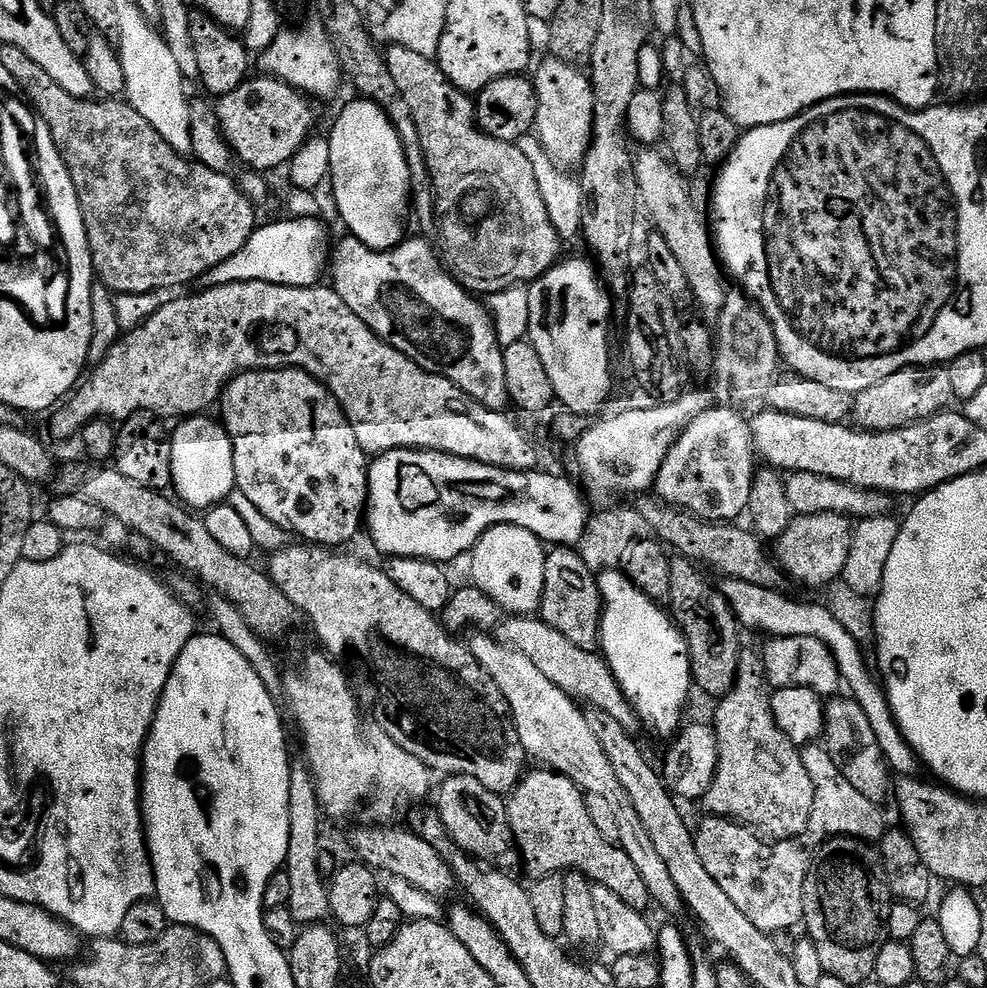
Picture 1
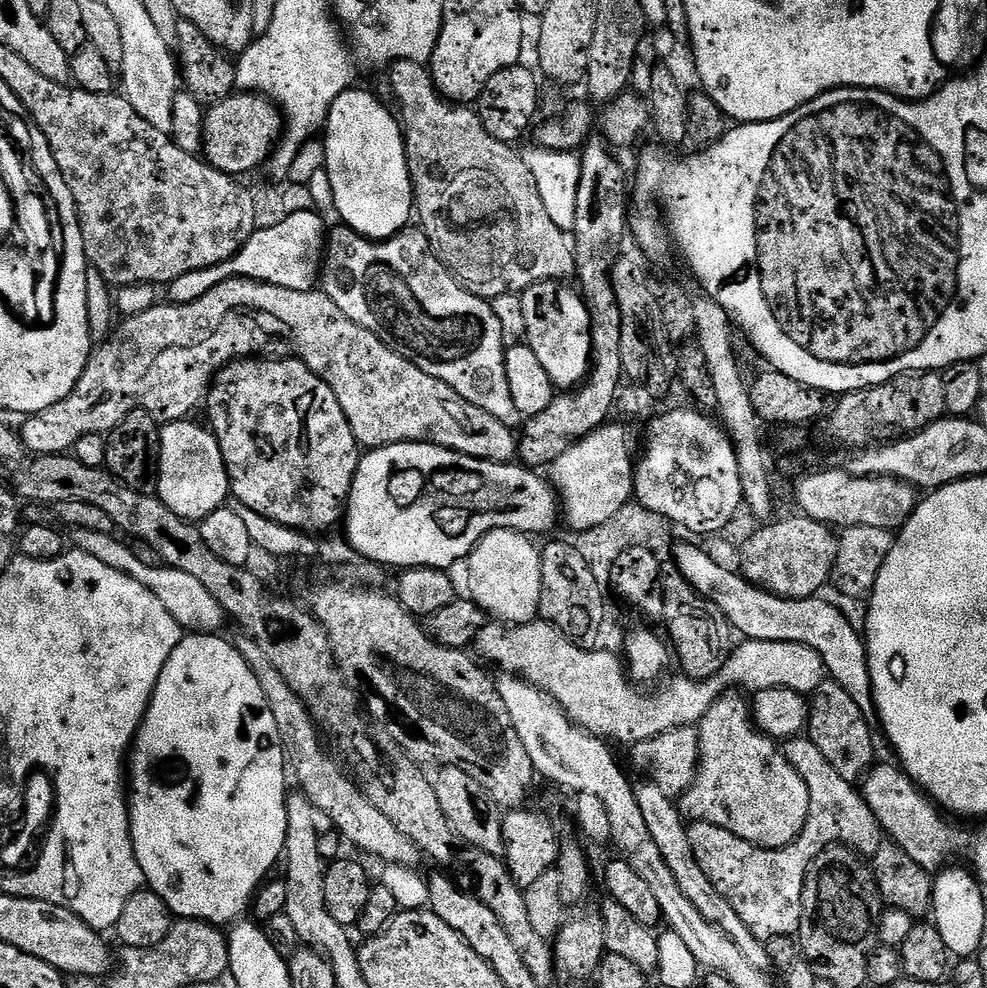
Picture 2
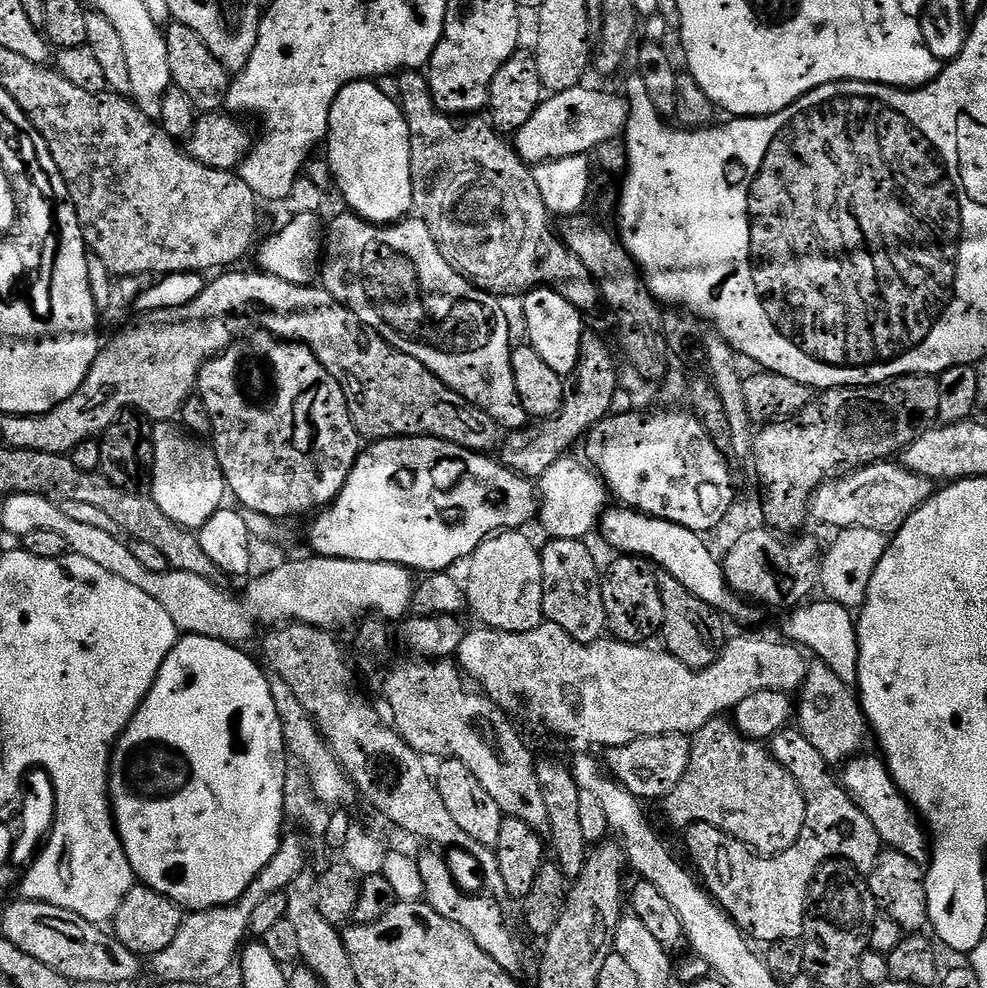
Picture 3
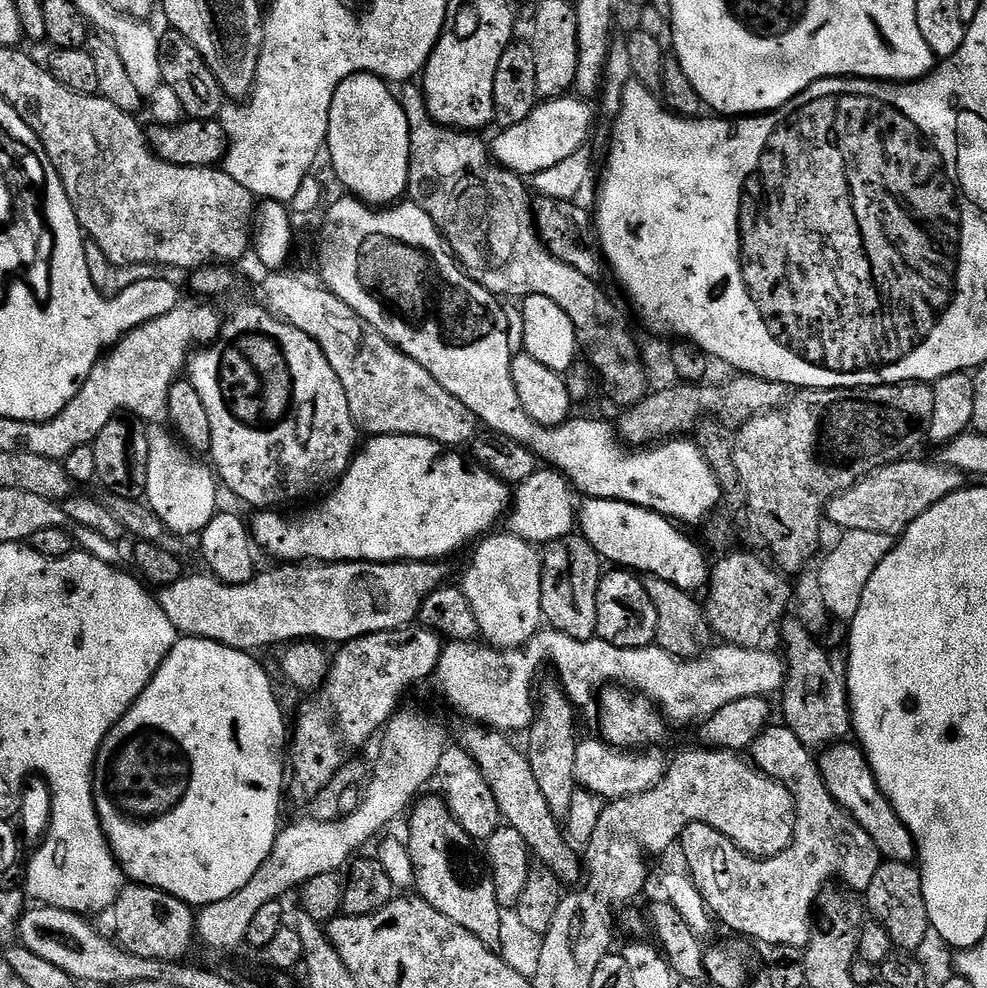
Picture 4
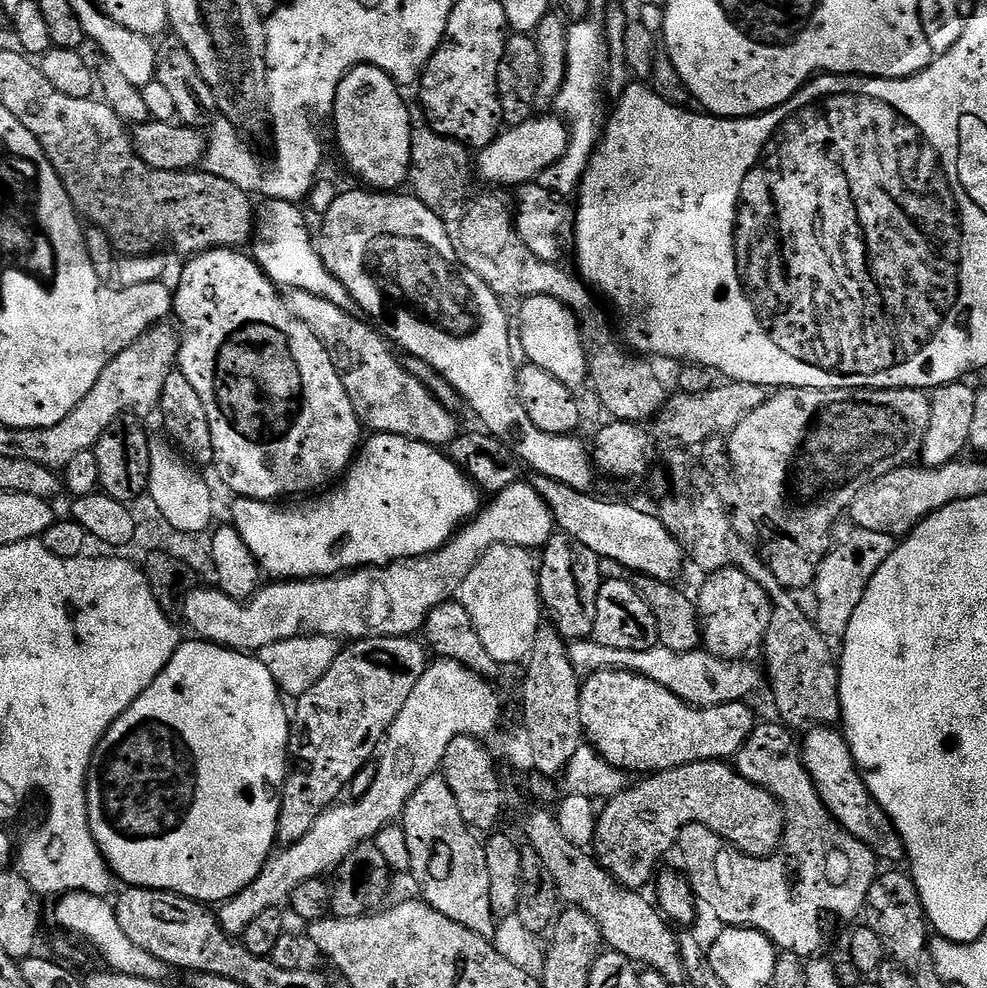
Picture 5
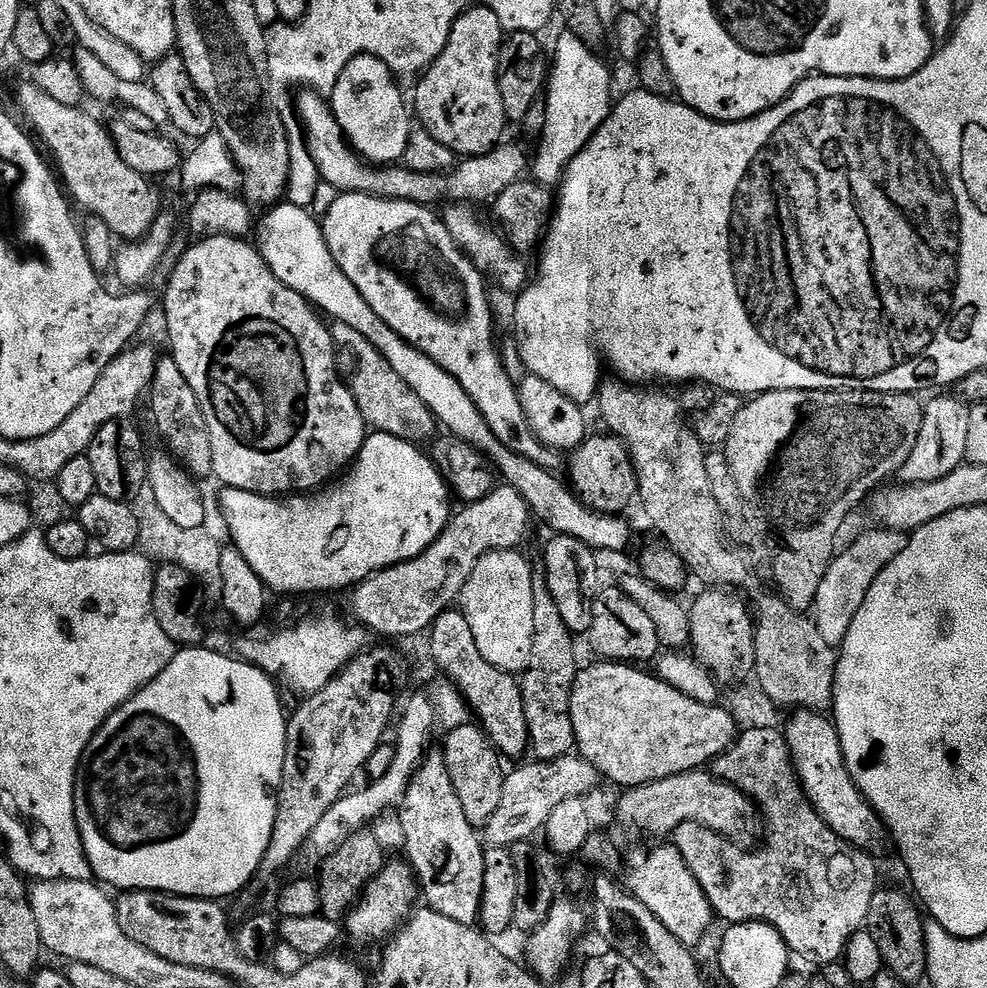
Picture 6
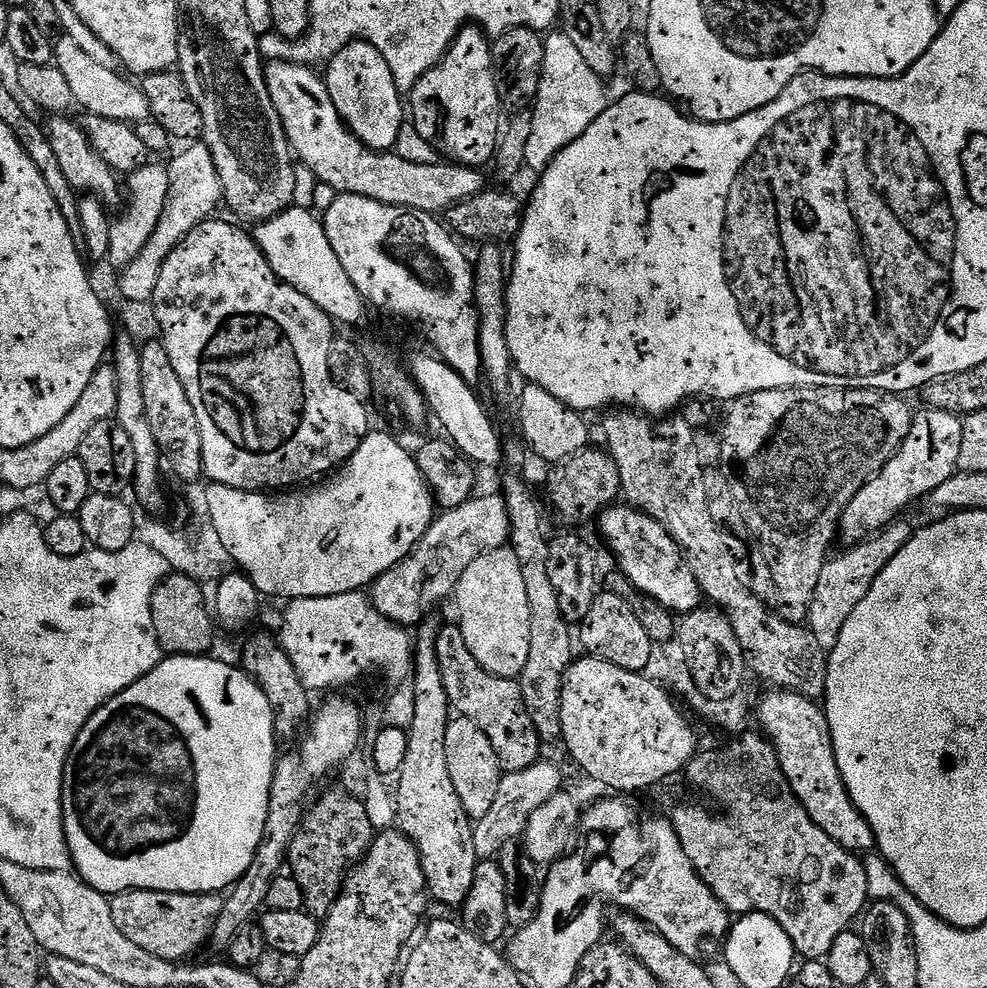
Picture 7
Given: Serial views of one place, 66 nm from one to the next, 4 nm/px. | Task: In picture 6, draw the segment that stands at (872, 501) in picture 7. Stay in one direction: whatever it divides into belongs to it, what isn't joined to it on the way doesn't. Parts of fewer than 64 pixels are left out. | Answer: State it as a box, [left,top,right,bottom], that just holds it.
[899,395,970,484]

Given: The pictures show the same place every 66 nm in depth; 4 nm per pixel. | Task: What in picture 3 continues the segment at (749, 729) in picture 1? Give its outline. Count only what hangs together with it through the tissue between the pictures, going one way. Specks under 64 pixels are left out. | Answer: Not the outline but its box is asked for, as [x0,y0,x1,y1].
[663,718,806,856]

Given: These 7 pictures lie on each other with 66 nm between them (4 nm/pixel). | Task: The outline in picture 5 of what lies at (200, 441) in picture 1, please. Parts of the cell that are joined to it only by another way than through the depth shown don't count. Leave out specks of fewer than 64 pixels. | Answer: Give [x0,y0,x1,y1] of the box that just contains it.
[147,435,213,534]

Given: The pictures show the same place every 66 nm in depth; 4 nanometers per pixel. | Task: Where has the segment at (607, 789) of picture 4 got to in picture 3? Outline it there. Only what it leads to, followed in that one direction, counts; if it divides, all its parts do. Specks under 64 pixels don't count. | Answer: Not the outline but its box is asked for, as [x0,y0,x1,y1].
[606,735,692,802]

